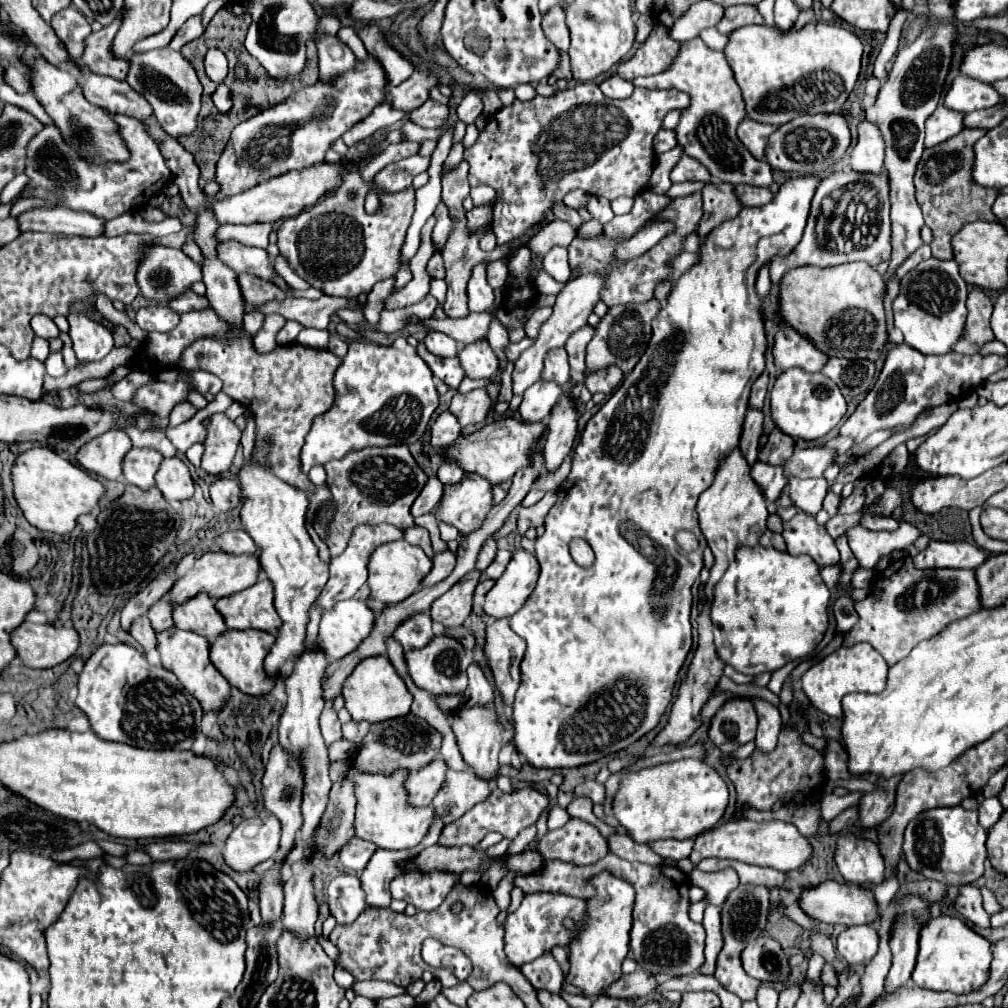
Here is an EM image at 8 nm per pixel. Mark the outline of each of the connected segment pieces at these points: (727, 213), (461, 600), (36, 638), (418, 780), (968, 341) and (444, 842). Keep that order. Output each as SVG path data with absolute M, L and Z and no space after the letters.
M714 182L704 186L702 202L704 202L704 216L698 224L700 236L706 236L712 228L738 216L742 210L742 204L734 192L734 186L726 182Z
M472 570L462 580L458 580L446 594L434 600L430 614L434 622L440 622L444 628L462 626L472 610L472 594L480 582L482 572Z
M24 622L12 632L12 644L18 648L18 658L30 668L52 668L62 664L80 646L76 628L54 624Z
M436 758L434 762L430 762L426 768L418 770L418 772L410 772L406 778L406 784L404 784L408 804L416 806L416 808L430 806L438 788L444 784L446 772L448 772L448 766L440 758Z
M972 290L968 296L968 324L965 326L964 336L953 346L953 351L974 355L986 342L994 340L994 332L990 328L992 316L992 302L982 290Z
M498 788L492 790L492 794L484 800L484 802L478 802L472 810L468 810L464 816L460 816L458 820L446 824L442 828L442 834L440 834L440 840L438 840L438 846L470 846L470 848L478 848L480 840L488 834L488 832L502 832L504 836L508 838L514 838L520 830L536 824L536 820L540 818L540 814L546 810L548 806L548 798L536 790L536 788L522 788L520 792L512 792L512 794L506 794Z

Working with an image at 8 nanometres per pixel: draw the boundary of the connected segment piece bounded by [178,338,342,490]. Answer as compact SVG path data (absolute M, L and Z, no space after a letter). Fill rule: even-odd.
M238 338L226 344L218 344L218 340L198 340L198 344L192 344L184 352L182 360L178 362L178 368L180 370L206 370L206 372L216 374L222 380L222 392L234 398L236 402L240 402L242 406L246 406L254 414L256 432L258 432L256 456L260 458L260 454L266 454L270 462L270 470L274 470L278 478L282 478L296 488L313 490L315 485L300 470L300 450L304 446L306 434L310 432L310 424L314 416L326 412L326 408L334 404L332 402L334 388L330 380L334 378L334 368L338 368L340 362L342 360L328 350L314 350L314 348L300 346L300 344L286 344L286 346L278 346L270 354L258 354L250 338Z

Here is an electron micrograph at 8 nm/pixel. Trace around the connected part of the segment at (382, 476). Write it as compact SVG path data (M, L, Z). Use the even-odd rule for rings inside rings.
M408 446L362 448L362 452L352 452L342 460L332 460L324 468L334 516L328 524L328 530L322 534L322 540L328 544L332 556L338 556L346 548L352 530L360 524L392 524L396 528L414 526L410 506L418 498L428 476L416 464Z

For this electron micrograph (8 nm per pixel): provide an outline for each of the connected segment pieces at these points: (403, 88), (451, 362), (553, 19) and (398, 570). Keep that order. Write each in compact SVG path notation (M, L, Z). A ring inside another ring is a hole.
M414 72L400 86L394 86L388 90L390 106L394 110L410 112L418 108L418 104L424 104L428 100L428 90L436 84L438 84L438 78L432 76L430 72Z
M418 342L416 348L418 356L428 364L428 368L432 370L432 374L436 378L440 378L444 384L448 384L450 388L458 388L458 384L462 382L462 368L458 364L458 358L438 358L434 354L430 354L424 346L424 342Z
M552 6L550 12L542 14L542 32L562 54L566 54L570 46L570 32L566 32L566 16L560 6Z
M398 540L398 542L390 542L390 544L382 544L370 558L368 564L368 586L370 586L370 596L374 600L380 600L384 604L398 604L402 600L406 600L410 594L414 594L424 576L430 572L432 562L430 558L424 554L422 548L408 544L406 540Z

